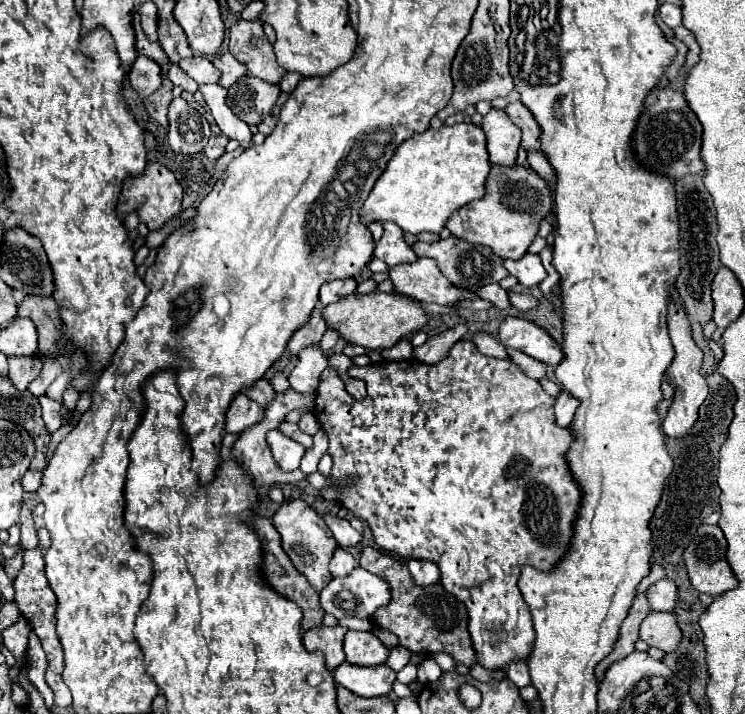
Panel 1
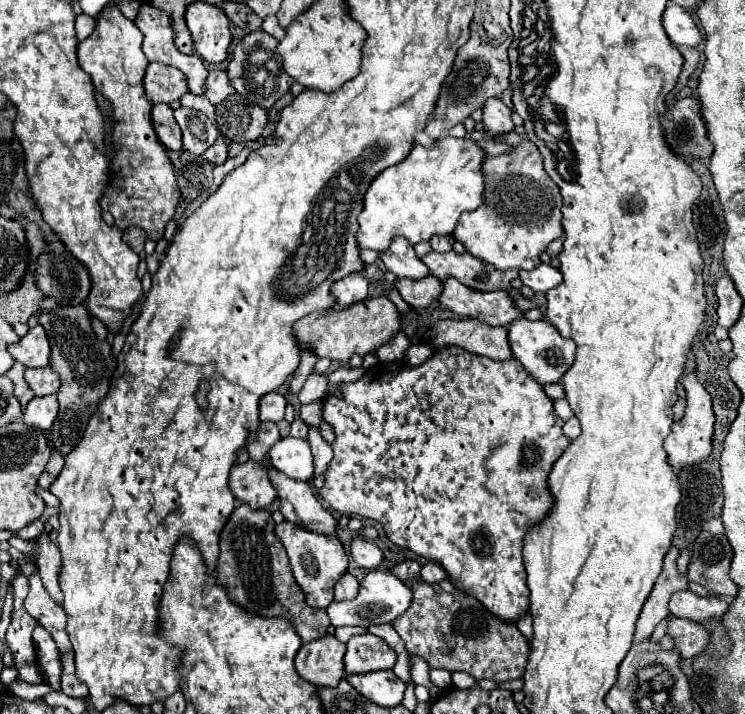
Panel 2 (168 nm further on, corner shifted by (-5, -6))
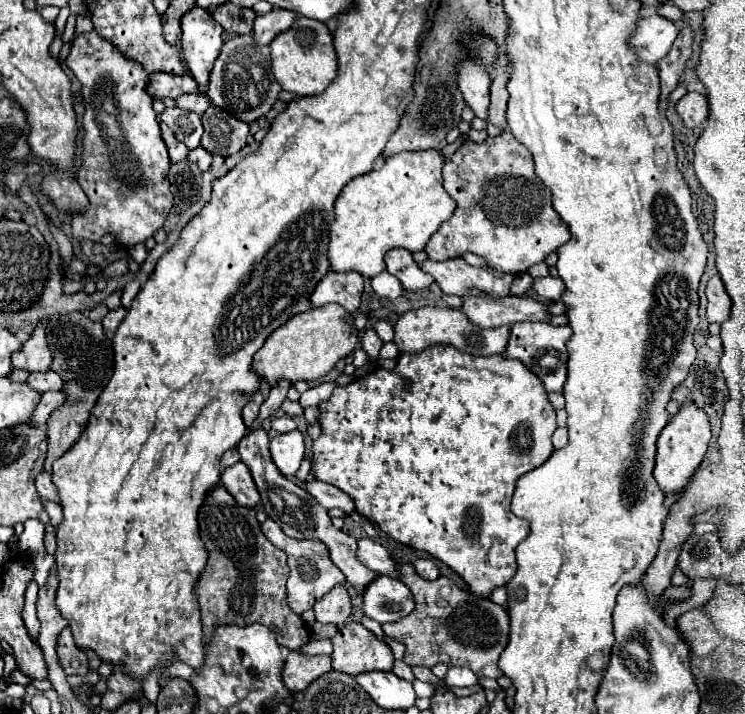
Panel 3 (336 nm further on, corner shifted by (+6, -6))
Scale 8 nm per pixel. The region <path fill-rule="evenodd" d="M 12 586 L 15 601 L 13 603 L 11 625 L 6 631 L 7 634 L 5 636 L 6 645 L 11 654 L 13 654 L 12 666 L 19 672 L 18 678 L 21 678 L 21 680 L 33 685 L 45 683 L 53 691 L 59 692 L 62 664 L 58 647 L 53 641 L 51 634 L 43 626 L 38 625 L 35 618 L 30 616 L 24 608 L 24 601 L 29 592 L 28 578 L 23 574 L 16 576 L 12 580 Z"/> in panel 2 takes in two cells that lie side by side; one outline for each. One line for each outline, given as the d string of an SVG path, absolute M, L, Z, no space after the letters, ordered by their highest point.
M23 574L12 580L15 601L11 625L6 631L6 645L13 654L13 667L19 672L21 680L29 684L43 683L36 658L36 645L33 641L33 631L38 625L33 616L24 608L24 601L29 592L28 578Z
M41 625L34 628L32 637L36 645L37 664L43 676L43 683L53 691L59 692L62 664L58 647L51 634Z

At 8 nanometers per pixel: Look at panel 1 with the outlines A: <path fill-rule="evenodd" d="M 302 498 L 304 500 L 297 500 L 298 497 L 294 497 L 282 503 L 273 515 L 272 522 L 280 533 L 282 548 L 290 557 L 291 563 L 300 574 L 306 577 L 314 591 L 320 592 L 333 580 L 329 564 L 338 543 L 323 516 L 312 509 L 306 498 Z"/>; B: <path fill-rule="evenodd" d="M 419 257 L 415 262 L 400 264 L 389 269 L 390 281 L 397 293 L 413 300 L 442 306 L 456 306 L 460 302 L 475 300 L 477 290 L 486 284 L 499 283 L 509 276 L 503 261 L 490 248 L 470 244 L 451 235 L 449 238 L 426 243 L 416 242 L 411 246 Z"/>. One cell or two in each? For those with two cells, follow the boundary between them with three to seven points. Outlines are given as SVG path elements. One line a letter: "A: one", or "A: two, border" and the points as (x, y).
A: one
B: two, border (419, 257), (431, 257), (440, 270), (455, 285), (462, 289), (476, 292)

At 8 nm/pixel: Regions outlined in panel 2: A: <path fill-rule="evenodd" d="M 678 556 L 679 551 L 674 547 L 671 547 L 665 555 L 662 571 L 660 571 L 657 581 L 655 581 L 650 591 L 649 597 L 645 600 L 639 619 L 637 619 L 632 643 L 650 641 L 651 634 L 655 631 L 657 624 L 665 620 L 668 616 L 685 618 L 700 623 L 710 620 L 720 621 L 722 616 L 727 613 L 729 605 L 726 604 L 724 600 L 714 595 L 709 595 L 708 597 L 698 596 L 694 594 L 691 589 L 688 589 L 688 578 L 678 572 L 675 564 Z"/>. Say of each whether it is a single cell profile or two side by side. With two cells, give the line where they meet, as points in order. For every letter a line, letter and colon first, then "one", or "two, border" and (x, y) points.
A: two, border (687, 589), (678, 589), (670, 596), (667, 604), (671, 615)

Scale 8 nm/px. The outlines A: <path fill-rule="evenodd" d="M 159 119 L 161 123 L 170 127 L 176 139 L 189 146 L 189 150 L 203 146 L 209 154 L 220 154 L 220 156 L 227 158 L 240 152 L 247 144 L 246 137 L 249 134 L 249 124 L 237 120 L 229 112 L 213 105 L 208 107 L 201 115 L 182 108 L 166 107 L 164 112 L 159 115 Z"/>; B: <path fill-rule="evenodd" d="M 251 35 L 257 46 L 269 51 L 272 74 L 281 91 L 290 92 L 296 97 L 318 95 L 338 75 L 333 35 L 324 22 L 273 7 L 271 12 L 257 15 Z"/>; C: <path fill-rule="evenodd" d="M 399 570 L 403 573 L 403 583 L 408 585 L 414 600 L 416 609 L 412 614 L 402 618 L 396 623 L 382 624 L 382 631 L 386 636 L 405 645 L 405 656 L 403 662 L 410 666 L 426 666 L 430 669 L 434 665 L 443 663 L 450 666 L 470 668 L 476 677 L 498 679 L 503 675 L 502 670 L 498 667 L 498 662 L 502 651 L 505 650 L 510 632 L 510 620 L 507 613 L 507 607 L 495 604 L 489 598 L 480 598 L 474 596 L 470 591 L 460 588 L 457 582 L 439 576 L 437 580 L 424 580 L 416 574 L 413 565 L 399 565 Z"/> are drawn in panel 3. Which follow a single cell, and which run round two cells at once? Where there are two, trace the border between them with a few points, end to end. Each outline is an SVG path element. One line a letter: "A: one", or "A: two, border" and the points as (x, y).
A: two, border (201, 115), (203, 129), (200, 137), (201, 145)
B: two, border (297, 15), (292, 23), (267, 48)
C: one

